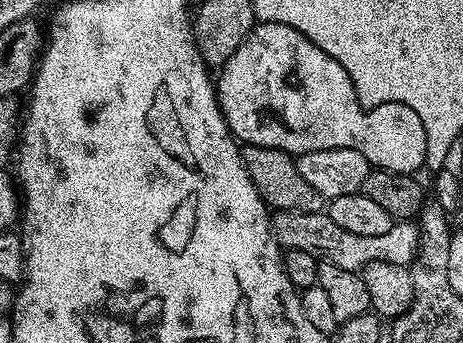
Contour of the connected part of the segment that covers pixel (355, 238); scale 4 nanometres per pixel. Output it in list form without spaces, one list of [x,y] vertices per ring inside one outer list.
[[[279,210],[272,215],[271,229],[277,245],[285,250],[298,250],[315,256],[318,262],[335,264],[338,268],[362,271],[372,262],[386,262],[409,266],[417,255],[419,230],[412,221],[397,220],[393,227],[380,236],[358,236],[356,232],[347,232],[347,228],[339,228],[328,213],[308,214],[294,210]]]

